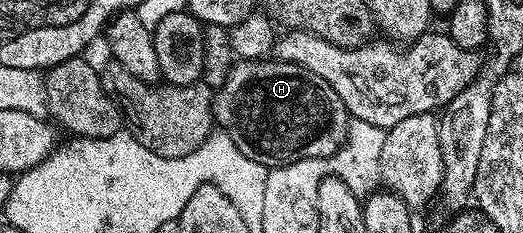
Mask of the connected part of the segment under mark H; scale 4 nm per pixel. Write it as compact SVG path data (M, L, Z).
M239 60L231 67L229 76L225 80L224 89L221 91L219 101L213 107L218 129L227 134L229 140L233 140L233 144L237 144L237 148L241 148L241 152L245 152L245 156L249 156L249 160L257 160L257 164L262 166L274 168L306 158L332 158L341 147L339 140L347 139L347 133L344 132L343 127L349 124L349 115L341 96L337 96L337 92L333 92L333 88L329 88L329 84L325 84L325 80L321 80L321 76L317 76L317 72L309 72L303 66L278 60Z

